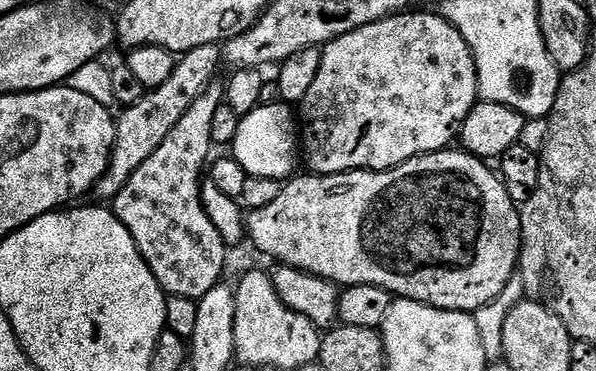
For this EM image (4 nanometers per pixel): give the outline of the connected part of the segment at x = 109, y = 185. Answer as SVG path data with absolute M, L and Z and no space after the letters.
M202 46L196 50L182 55L175 63L173 76L165 80L155 90L148 92L141 101L132 106L126 107L122 111L123 115L118 115L115 124L115 147L111 153L111 163L107 166L107 171L101 176L101 180L94 188L94 197L99 200L114 200L129 184L133 172L161 148L165 136L173 132L173 128L189 112L191 105L206 92L207 87L216 81L215 73L219 70L219 46Z

